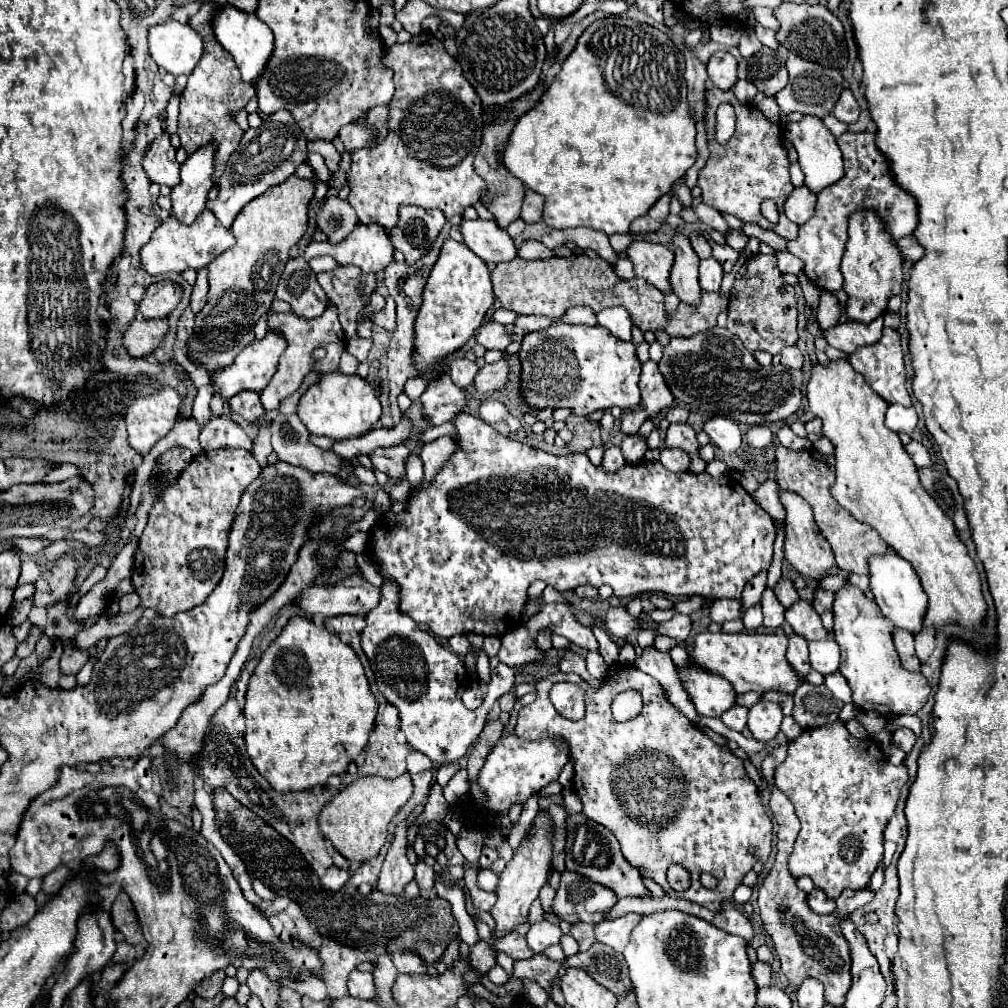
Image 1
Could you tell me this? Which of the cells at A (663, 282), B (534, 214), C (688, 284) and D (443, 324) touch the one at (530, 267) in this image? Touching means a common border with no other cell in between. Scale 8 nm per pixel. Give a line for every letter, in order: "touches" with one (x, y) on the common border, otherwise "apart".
A: touches (650, 284)
B: apart
C: touches (692, 305)
D: touches (491, 284)

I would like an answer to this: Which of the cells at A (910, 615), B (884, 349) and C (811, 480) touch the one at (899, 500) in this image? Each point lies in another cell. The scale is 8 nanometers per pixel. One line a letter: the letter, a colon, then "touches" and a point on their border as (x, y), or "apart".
A: touches (917, 576)
B: touches (866, 381)
C: touches (849, 510)

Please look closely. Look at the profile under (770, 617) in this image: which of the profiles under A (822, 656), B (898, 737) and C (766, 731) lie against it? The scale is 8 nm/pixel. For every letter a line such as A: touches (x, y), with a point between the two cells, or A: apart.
A: apart
B: apart
C: apart

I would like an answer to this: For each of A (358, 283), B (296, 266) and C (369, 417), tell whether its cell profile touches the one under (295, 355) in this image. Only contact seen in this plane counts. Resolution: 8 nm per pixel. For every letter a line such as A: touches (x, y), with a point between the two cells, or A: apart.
A: touches (337, 312)
B: touches (307, 317)
C: touches (328, 370)

